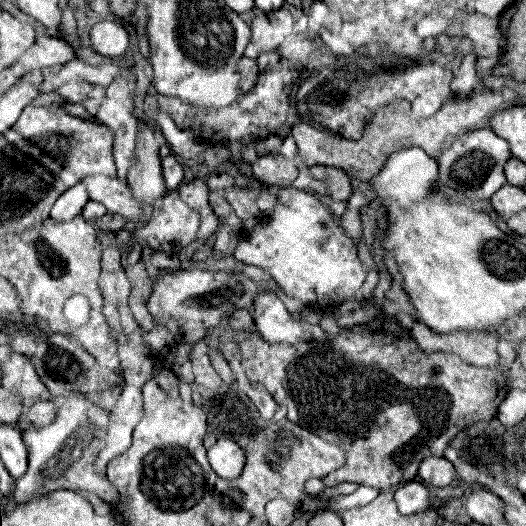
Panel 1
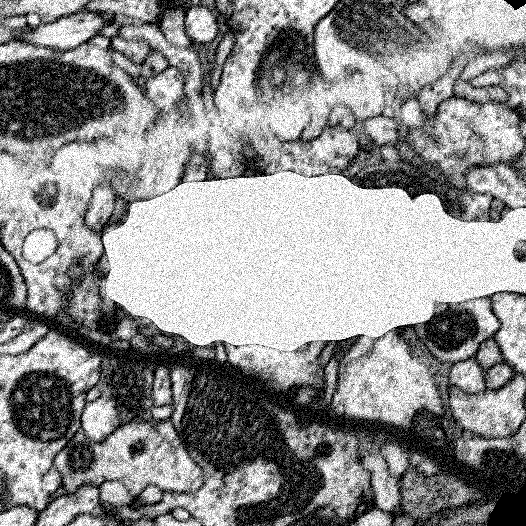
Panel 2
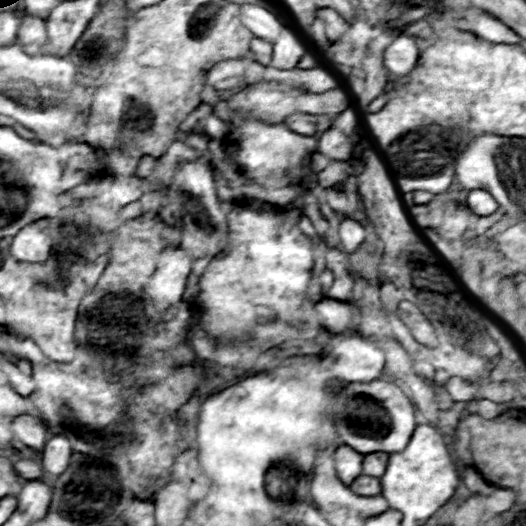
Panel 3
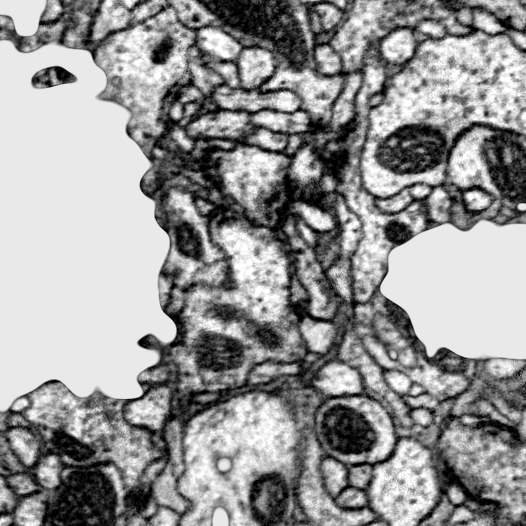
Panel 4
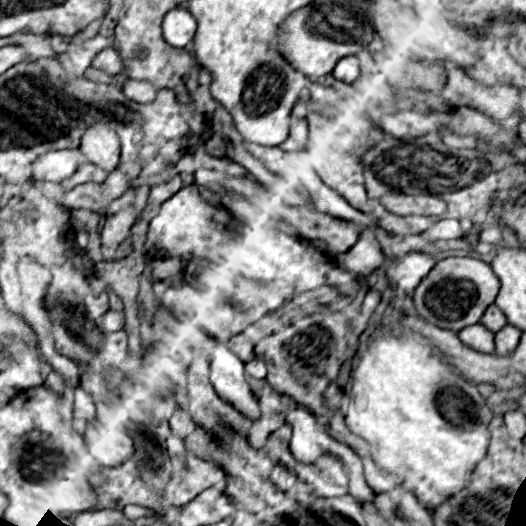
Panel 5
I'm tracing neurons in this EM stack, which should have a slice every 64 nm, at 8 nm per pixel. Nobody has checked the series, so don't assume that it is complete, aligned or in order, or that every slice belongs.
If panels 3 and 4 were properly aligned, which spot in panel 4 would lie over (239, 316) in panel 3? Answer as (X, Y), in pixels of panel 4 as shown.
(221, 332)

